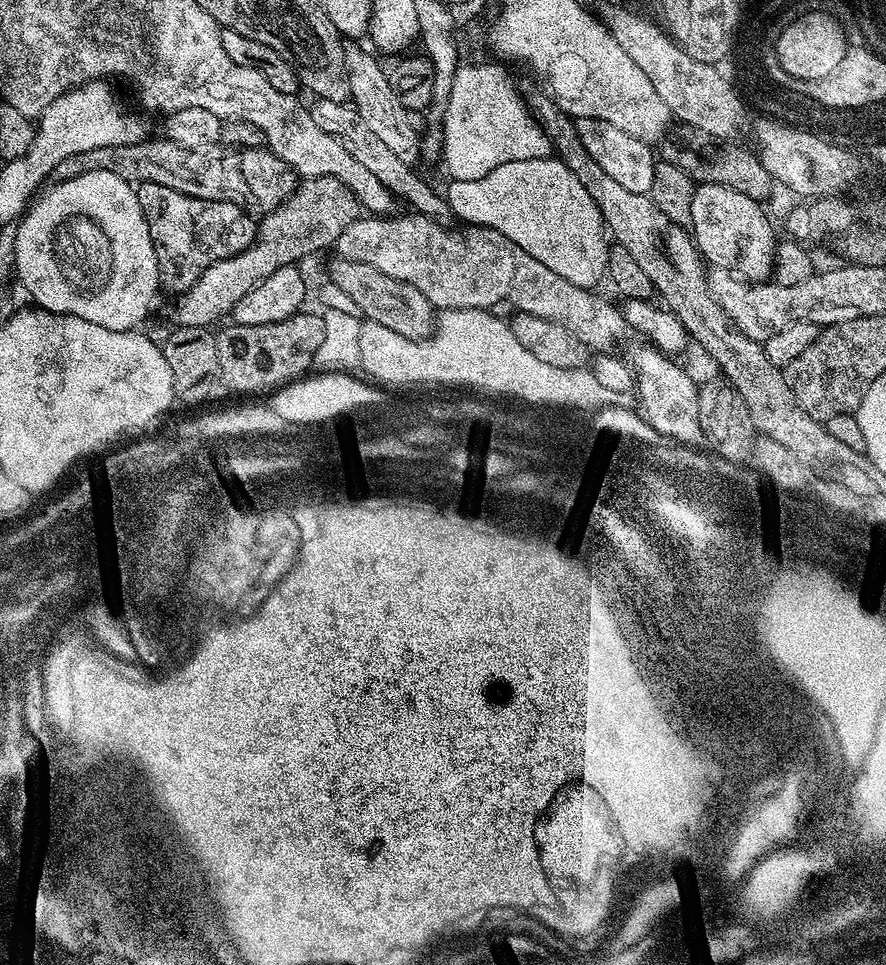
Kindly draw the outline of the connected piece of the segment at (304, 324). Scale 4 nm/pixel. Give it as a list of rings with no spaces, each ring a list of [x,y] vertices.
[[[319,311],[295,312],[282,322],[270,326],[242,326],[229,323],[229,328],[216,332],[218,346],[218,370],[220,384],[232,392],[264,392],[271,394],[277,389],[299,380],[315,365],[315,355],[326,338],[326,326]]]

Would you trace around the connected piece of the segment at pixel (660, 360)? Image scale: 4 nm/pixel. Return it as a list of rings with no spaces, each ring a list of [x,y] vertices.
[[[647,346],[630,360],[634,373],[634,388],[640,391],[642,416],[650,427],[660,431],[662,436],[678,441],[681,446],[696,446],[703,441],[702,427],[698,420],[699,388],[691,380],[683,363],[676,364],[671,355],[665,354],[655,346]]]

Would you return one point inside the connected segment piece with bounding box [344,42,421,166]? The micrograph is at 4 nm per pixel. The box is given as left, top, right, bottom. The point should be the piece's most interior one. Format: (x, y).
(370, 94)

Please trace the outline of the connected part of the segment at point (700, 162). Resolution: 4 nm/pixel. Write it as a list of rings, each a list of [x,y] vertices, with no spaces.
[[[695,130],[685,132],[685,136],[681,140],[668,138],[659,145],[659,155],[667,163],[677,164],[679,168],[686,170],[697,185],[717,184],[718,186],[730,186],[730,190],[738,190],[738,194],[746,194],[746,198],[768,202],[768,199],[772,196],[774,181],[770,170],[766,170],[762,166],[757,155],[752,153],[751,156],[744,148],[736,148],[733,152],[723,152],[722,149],[715,148],[715,146],[720,146],[709,142],[703,133]]]

